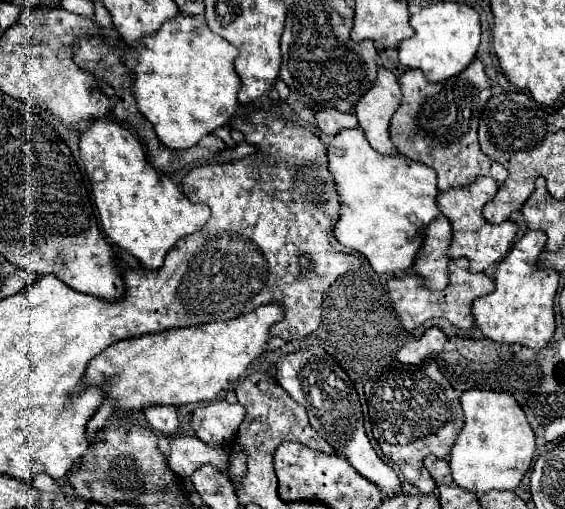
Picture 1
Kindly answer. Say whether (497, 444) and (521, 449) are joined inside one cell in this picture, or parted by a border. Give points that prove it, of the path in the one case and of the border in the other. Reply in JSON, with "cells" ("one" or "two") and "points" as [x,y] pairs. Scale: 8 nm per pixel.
{"cells":"one","points":[[510,449]]}

